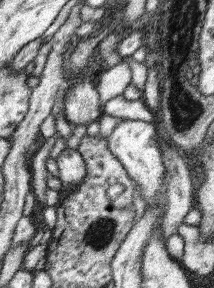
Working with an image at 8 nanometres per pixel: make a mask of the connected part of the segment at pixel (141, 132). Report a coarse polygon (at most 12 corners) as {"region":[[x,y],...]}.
{"region":[[123,119],[110,152],[147,204],[164,189],[156,123]]}

